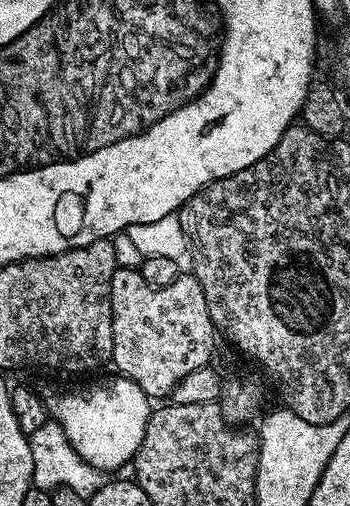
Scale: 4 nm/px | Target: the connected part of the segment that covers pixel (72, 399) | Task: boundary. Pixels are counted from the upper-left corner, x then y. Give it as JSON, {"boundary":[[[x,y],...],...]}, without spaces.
{"boundary":[[[115,376],[112,382],[63,394],[53,402],[53,418],[65,432],[71,447],[99,470],[119,470],[135,457],[153,413],[152,399],[133,380]]]}

